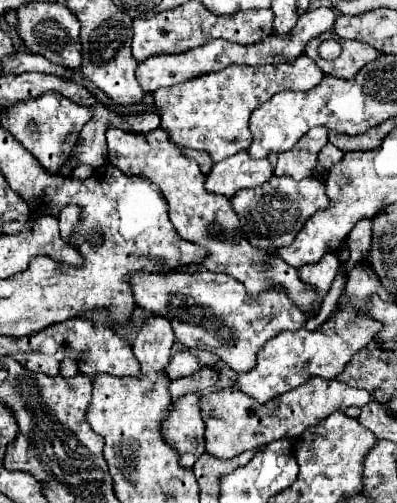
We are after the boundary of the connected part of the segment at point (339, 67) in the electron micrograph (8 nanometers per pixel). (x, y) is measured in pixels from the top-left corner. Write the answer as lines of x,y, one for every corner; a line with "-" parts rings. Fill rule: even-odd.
325,32
317,38
313,38
311,42
307,42
305,46
305,54
319,66
319,70
323,70
323,74
331,74
335,78
355,78
355,74
367,64
367,62
373,62
375,58
381,56
379,50
375,50
373,46
365,44
365,42
359,42
359,40
343,40
339,38
335,32
-
329,38
335,38
343,52
339,58
335,60
323,60
319,54
317,54
317,48
321,44
321,40
329,40

